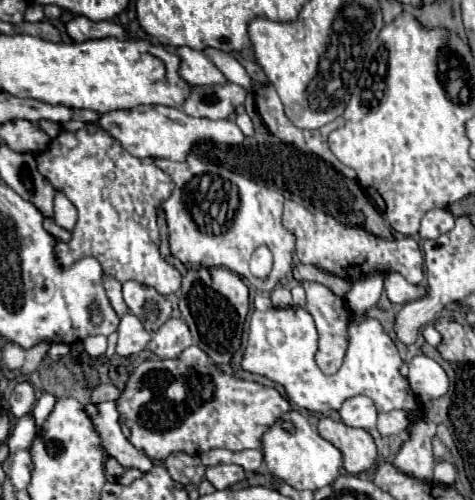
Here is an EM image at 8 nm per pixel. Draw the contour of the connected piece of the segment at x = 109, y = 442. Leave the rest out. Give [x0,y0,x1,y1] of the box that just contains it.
[84,401,152,473]

